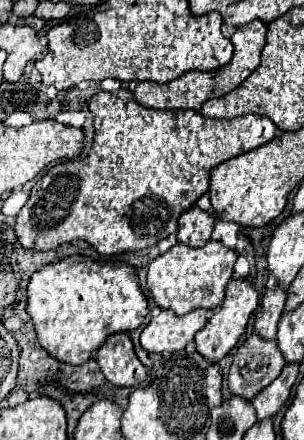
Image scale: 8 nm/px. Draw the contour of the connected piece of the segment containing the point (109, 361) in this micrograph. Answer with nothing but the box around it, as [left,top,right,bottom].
[97,332,147,388]

